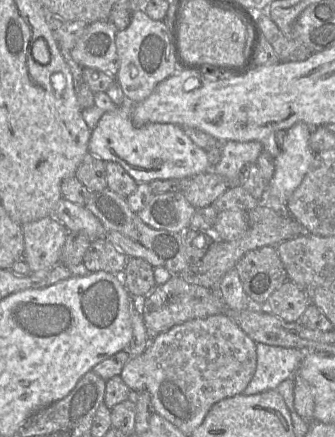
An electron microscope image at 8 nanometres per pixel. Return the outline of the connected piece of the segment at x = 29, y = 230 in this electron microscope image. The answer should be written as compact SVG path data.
M53 216L25 223L23 257L31 273L47 271L60 262L68 230Z

